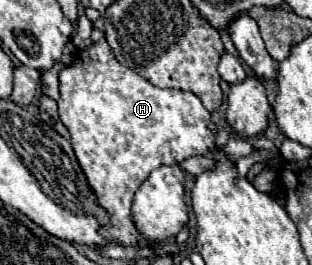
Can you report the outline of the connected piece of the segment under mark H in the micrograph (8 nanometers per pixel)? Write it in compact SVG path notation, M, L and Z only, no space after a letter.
M93 28L91 46L87 52L89 56L81 52L81 56L77 56L71 66L59 72L59 118L71 134L71 146L87 178L87 184L95 194L95 202L107 212L109 220L99 228L99 234L111 244L139 248L139 232L131 220L135 192L145 182L145 178L163 164L179 164L189 156L209 156L209 152L215 148L215 134L207 128L211 116L193 92L157 88L139 72L119 64L107 44L105 34L99 28Z

